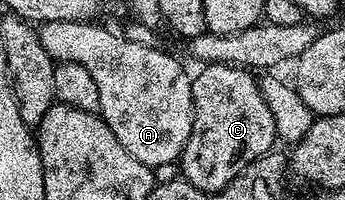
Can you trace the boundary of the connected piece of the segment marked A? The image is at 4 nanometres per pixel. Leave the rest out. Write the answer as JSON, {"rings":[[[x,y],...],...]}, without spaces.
{"rings":[[[97,21],[42,23],[41,44],[56,62],[75,61],[75,65],[84,65],[91,72],[99,88],[99,114],[111,133],[115,133],[119,145],[135,161],[143,161],[143,165],[154,169],[176,164],[187,145],[187,137],[191,137],[193,124],[190,72],[185,72],[184,65],[175,56],[161,51],[160,46],[132,43],[124,34],[116,35],[99,24]]]}

